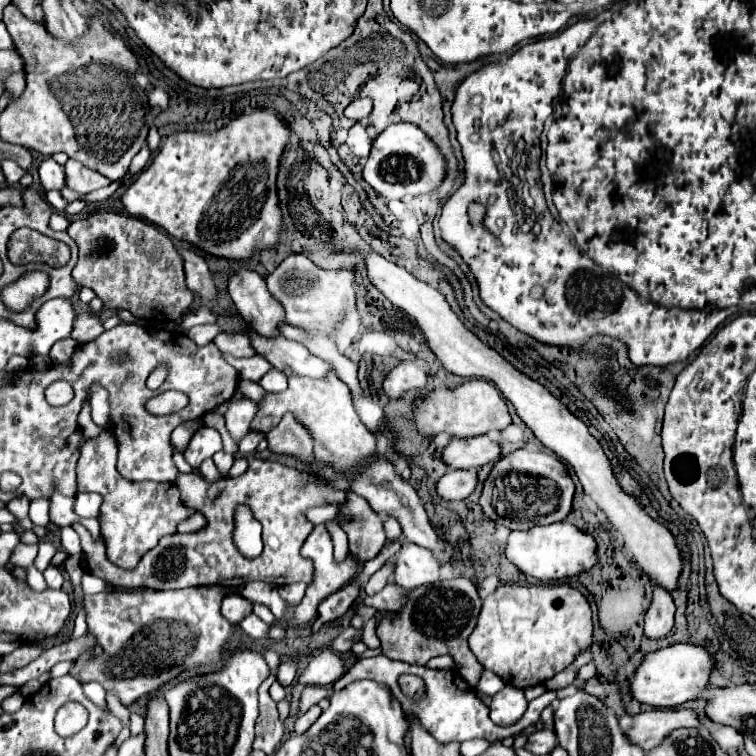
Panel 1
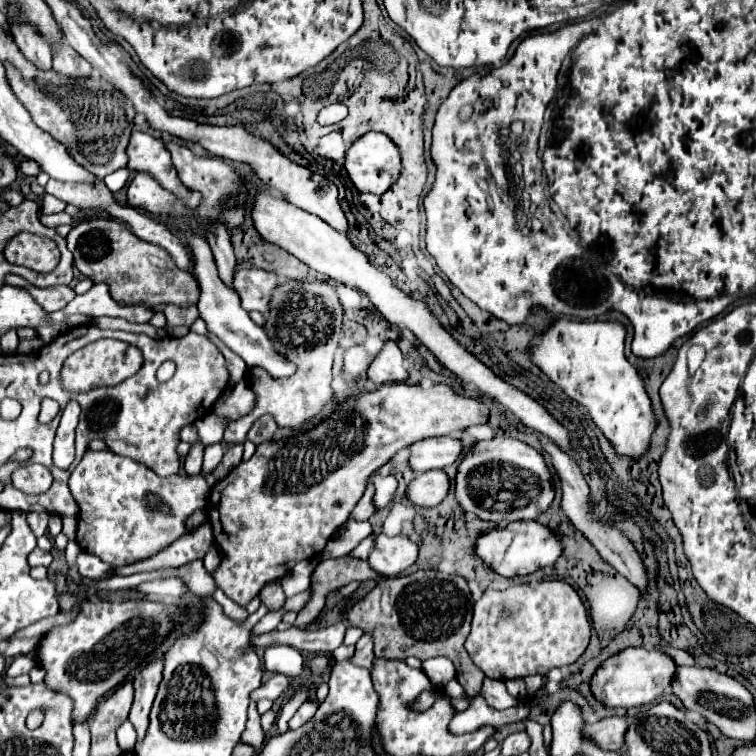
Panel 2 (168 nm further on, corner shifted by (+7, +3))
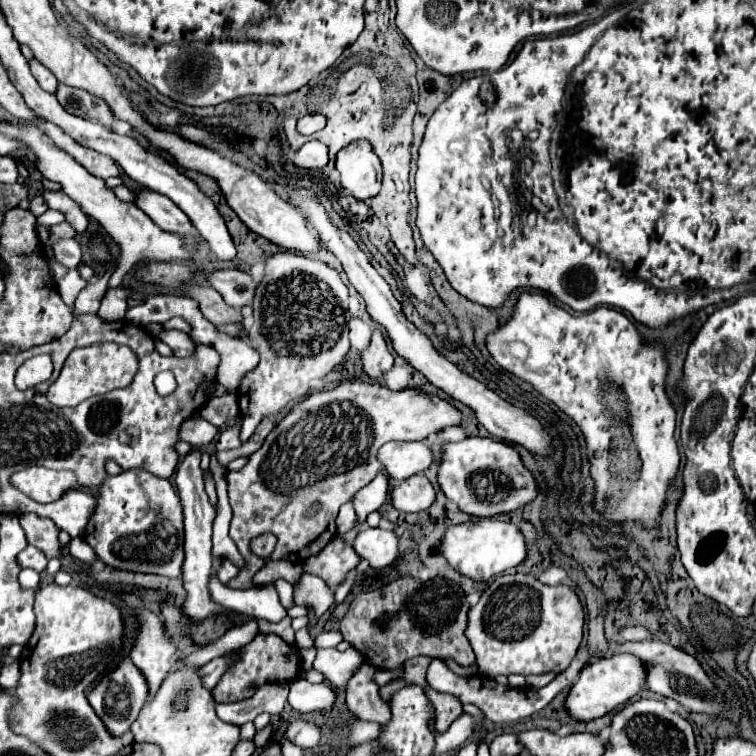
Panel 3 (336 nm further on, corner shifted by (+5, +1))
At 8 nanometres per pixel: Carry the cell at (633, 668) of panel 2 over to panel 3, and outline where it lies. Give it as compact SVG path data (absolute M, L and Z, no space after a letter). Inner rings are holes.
M620 653L620 655L604 657L582 669L578 681L574 683L574 687L566 697L566 707L574 719L590 721L628 703L644 687L646 687L646 663L642 663L636 655Z

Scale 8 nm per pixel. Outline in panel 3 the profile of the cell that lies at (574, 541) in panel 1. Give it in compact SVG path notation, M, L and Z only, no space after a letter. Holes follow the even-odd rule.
M480 519L448 527L442 541L442 553L456 571L476 581L488 581L490 577L498 577L528 559L526 539L520 527L498 519Z

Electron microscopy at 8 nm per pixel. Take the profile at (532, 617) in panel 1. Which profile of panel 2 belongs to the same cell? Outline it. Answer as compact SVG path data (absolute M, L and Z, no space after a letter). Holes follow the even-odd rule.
M542 581L534 587L488 589L474 603L466 651L486 677L506 681L526 675L546 675L554 667L570 665L586 651L588 641L588 613L574 587L566 581Z

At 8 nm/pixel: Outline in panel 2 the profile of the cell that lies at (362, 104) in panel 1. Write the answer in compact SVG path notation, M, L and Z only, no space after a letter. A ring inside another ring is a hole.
M334 103L334 105L324 107L324 109L318 113L318 123L320 123L320 125L332 125L332 123L342 121L346 115L348 115L348 109L346 109L344 105L340 105L340 103Z

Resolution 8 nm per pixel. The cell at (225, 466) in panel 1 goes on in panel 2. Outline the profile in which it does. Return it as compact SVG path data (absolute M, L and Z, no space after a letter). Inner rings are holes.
M220 443L208 445L208 447L204 449L204 465L202 465L202 473L212 473L212 471L218 467L218 463L222 461L222 455L224 455L224 451L222 451L222 445L220 445Z

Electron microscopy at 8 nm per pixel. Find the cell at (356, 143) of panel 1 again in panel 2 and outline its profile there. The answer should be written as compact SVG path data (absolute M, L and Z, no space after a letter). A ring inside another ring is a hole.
M328 133L324 137L320 137L318 141L318 147L316 147L316 153L324 159L330 159L330 161L340 161L346 153L346 143L342 141L340 133Z

